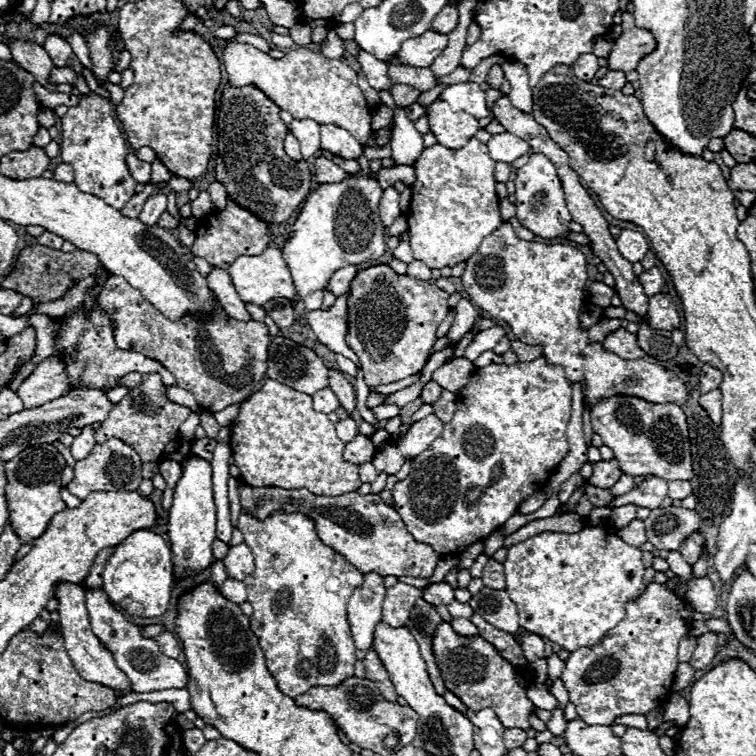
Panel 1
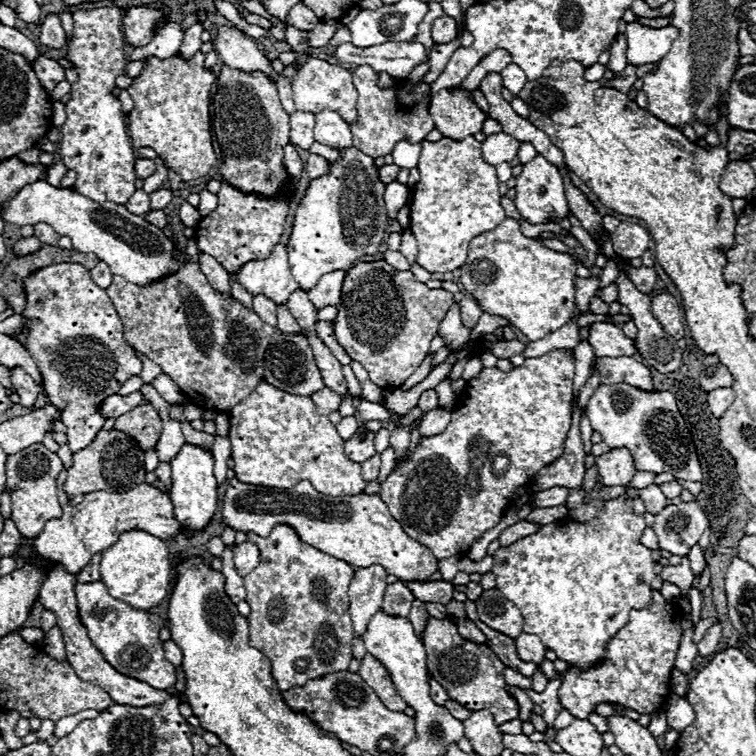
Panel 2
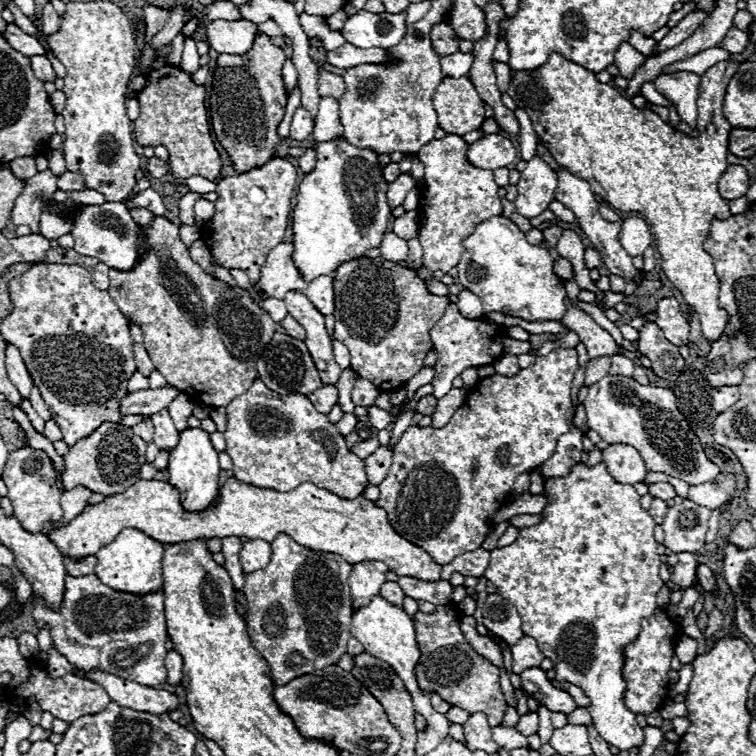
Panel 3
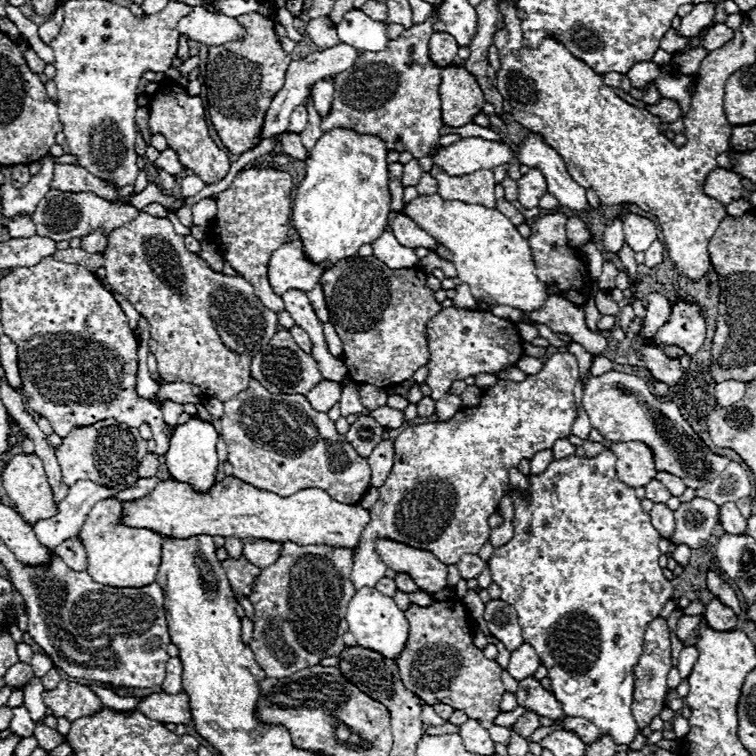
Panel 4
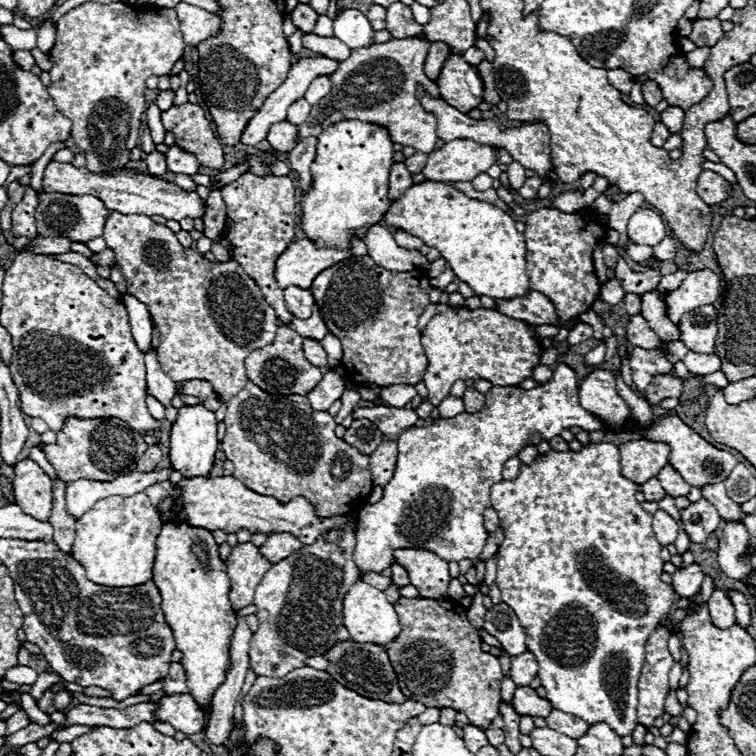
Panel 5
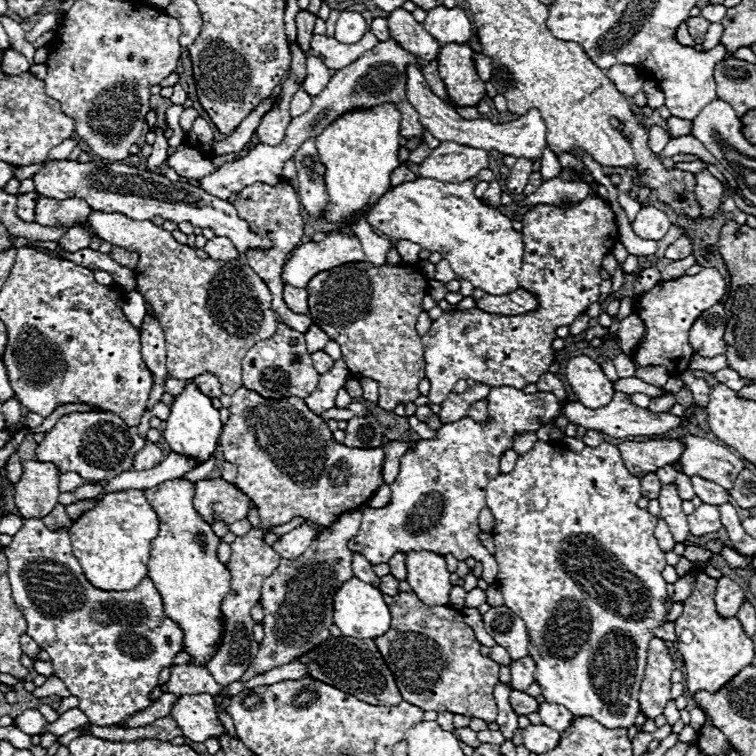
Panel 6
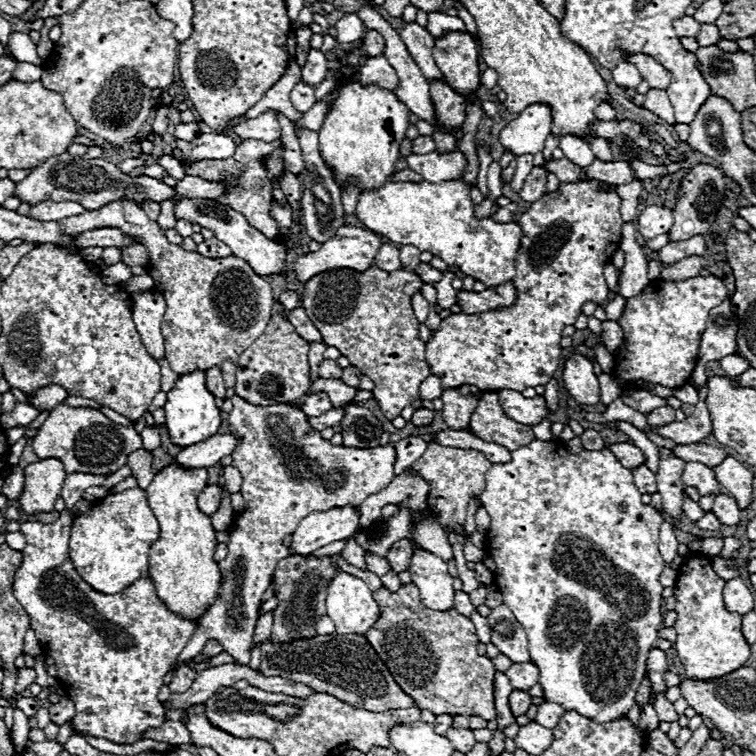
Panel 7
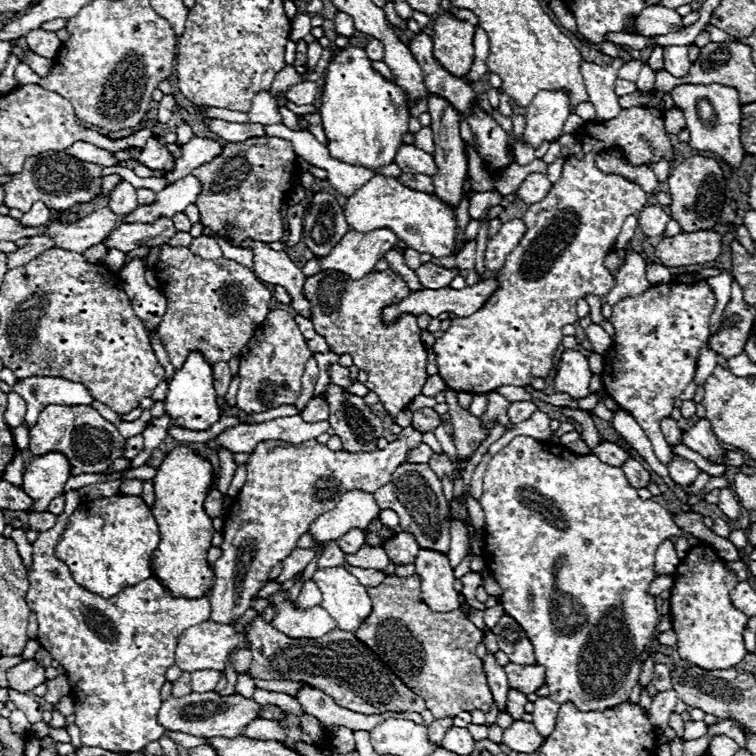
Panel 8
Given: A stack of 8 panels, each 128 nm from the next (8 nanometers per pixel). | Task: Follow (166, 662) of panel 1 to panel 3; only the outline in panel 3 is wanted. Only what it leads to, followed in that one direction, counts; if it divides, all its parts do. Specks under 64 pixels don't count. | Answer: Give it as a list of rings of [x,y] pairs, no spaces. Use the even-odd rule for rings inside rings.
[[[94,574],[82,576],[82,578],[68,576],[62,610],[54,612],[54,610],[46,608],[40,602],[40,598],[36,598],[36,608],[32,614],[38,622],[38,628],[42,628],[44,624],[50,624],[52,642],[54,642],[56,650],[60,650],[72,666],[80,666],[80,670],[98,668],[98,670],[116,674],[120,678],[130,678],[134,682],[142,682],[144,686],[158,686],[158,684],[166,682],[164,658],[168,652],[164,648],[168,634],[166,634],[166,618],[164,618],[162,600],[164,600],[162,592],[154,592],[154,594],[146,594],[146,596],[116,592],[116,590],[108,588],[106,584],[102,584]]]

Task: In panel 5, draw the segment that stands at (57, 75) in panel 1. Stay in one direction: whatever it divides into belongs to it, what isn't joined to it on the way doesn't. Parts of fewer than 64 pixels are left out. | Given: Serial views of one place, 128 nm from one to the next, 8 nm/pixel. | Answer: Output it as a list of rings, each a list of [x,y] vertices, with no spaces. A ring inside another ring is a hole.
[[[16,50],[16,64],[20,64],[22,70],[32,70],[36,66],[36,60],[30,50]]]

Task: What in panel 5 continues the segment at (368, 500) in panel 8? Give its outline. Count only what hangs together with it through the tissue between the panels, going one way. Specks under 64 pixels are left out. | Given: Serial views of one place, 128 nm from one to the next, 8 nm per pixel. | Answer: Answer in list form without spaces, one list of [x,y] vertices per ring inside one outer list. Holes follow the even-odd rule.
[[[284,532],[282,534],[270,534],[268,540],[260,546],[260,554],[268,562],[276,564],[282,558],[286,558],[288,554],[296,552],[296,548],[300,548],[300,546],[302,546],[302,542],[296,540],[292,534],[284,534]]]

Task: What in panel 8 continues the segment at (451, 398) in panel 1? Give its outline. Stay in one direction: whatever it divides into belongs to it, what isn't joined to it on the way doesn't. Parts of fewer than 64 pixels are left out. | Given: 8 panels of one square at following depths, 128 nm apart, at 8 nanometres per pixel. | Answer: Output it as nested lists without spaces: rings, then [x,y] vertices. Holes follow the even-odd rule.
[[[626,108],[612,120],[600,124],[590,122],[580,130],[576,130],[576,138],[582,142],[584,160],[568,158],[564,162],[560,180],[554,182],[546,198],[532,204],[524,212],[522,220],[526,224],[526,234],[516,246],[516,250],[508,254],[504,270],[496,276],[498,278],[496,294],[492,294],[492,298],[476,314],[466,318],[454,318],[450,328],[440,338],[436,338],[432,350],[436,354],[438,374],[442,376],[448,388],[470,394],[486,394],[504,384],[528,386],[532,378],[546,378],[554,368],[554,354],[564,338],[562,328],[566,324],[576,324],[578,320],[576,302],[590,294],[602,298],[614,286],[614,276],[604,268],[604,258],[612,252],[622,222],[630,214],[638,214],[646,206],[648,194],[638,184],[632,184],[620,176],[602,174],[594,166],[594,156],[608,148],[618,146],[626,152],[628,162],[632,164],[648,164],[658,160],[672,162],[674,148],[664,132],[662,112],[650,108]],[[646,142],[652,142],[656,152],[652,152]]]

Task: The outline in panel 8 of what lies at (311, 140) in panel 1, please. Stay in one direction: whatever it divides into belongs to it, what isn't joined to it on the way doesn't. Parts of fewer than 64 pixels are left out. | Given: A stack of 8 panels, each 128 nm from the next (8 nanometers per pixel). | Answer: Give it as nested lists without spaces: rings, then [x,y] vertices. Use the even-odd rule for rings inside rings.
[[[302,82],[288,92],[288,100],[294,102],[296,106],[308,106],[308,104],[314,104],[316,92],[318,92],[316,82]]]

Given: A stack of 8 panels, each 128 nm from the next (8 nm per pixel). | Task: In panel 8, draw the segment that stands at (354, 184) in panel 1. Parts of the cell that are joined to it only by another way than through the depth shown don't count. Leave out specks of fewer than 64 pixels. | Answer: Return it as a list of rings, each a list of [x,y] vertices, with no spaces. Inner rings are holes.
[[[346,48],[332,58],[326,70],[320,116],[332,158],[376,170],[394,162],[402,136],[408,132],[410,110],[404,92],[372,70],[364,48]]]

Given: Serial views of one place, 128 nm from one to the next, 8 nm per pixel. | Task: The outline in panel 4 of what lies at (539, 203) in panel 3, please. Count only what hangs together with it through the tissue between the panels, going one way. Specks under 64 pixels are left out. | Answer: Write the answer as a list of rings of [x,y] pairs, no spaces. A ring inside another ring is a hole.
[[[530,168],[530,172],[518,180],[518,202],[524,208],[538,208],[538,202],[546,192],[548,184],[538,168]]]

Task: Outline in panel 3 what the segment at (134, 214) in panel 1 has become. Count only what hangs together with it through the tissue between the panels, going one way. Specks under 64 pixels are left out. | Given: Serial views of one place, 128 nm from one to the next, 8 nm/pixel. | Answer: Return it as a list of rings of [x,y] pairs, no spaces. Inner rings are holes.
[[[152,188],[138,192],[132,200],[126,202],[126,206],[128,208],[146,208],[146,210],[152,210],[152,214],[160,214],[160,216],[164,216],[164,212],[166,212],[162,196],[158,192],[154,192]]]

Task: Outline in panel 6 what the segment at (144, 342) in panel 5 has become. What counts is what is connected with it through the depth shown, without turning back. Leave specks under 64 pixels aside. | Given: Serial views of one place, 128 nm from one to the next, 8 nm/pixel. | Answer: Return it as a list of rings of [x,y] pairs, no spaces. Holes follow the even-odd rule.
[[[132,290],[126,294],[126,304],[124,304],[124,314],[128,320],[134,322],[134,326],[138,328],[138,332],[142,330],[142,322],[144,322],[144,316],[146,316],[146,302],[142,298],[140,292]]]

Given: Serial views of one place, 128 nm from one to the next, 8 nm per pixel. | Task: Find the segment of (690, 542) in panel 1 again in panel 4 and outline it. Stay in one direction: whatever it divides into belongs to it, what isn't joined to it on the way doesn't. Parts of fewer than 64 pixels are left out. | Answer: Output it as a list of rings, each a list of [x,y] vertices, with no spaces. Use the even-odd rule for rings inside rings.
[[[708,570],[706,572],[706,584],[708,584],[708,590],[720,600],[720,602],[724,602],[726,606],[730,606],[736,614],[740,614],[740,602],[738,602],[738,598],[736,598],[736,594],[734,594],[734,590],[718,576],[718,574],[714,574],[712,570]]]

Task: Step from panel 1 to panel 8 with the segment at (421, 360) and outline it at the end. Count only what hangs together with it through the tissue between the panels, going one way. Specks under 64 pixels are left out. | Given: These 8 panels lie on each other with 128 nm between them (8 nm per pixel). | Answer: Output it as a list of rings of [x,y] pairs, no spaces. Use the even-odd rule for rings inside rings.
[[[324,270],[308,276],[302,286],[304,298],[310,302],[312,324],[336,354],[350,354],[354,364],[368,374],[368,390],[378,394],[390,418],[396,418],[418,394],[428,380],[428,352],[420,340],[416,316],[406,314],[406,324],[384,324],[382,310],[408,298],[410,288],[400,274],[392,270],[372,272],[360,280],[352,280],[344,272]]]

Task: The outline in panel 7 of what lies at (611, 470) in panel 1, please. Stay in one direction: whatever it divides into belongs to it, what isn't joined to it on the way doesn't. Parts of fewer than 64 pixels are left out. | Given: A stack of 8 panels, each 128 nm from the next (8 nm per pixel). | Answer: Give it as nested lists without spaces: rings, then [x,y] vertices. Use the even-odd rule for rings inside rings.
[[[620,442],[620,444],[612,444],[608,448],[616,454],[616,458],[620,458],[620,464],[622,466],[628,466],[628,470],[634,470],[634,468],[646,464],[644,452],[638,446],[634,446],[634,444]],[[694,442],[694,444],[676,444],[672,448],[672,454],[676,458],[682,458],[684,462],[702,462],[706,466],[716,466],[724,460],[724,456],[728,456],[722,448],[714,448],[702,442]]]

